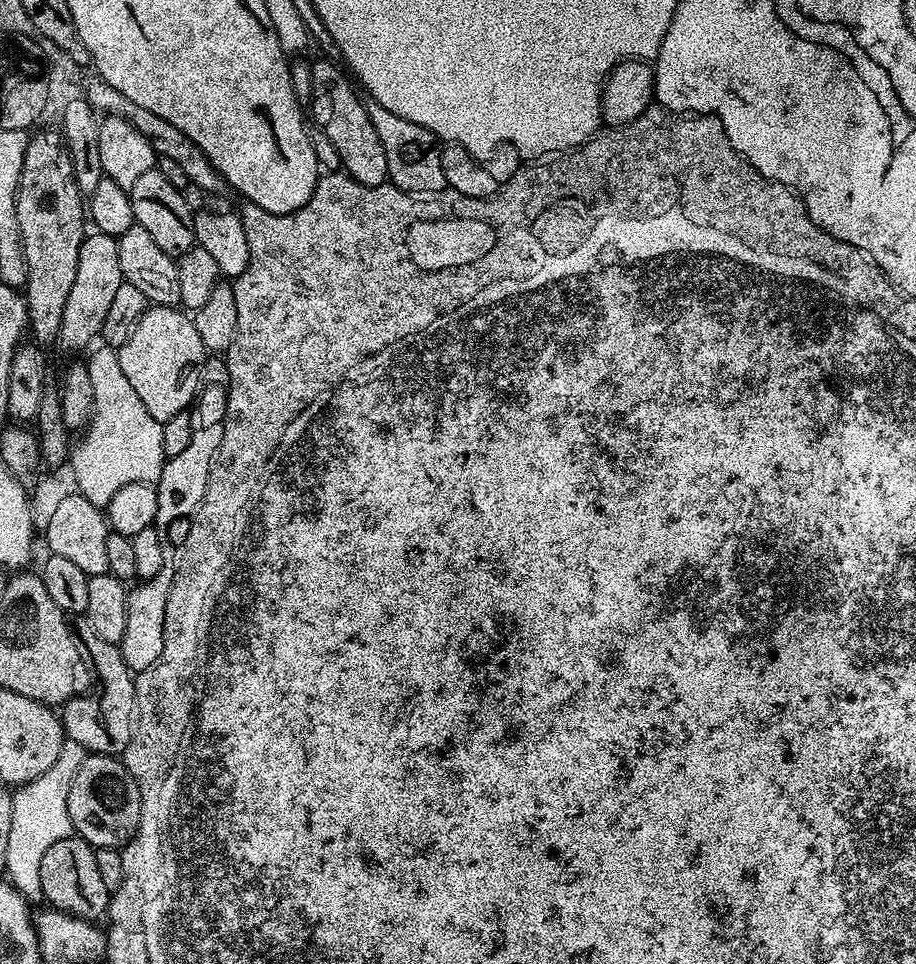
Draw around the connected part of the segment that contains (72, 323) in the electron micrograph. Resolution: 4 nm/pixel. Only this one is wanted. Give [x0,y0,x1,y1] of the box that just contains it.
[58,231,125,352]

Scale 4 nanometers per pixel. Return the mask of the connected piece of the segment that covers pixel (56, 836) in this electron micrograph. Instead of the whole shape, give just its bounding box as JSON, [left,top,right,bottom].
[6,739,85,902]

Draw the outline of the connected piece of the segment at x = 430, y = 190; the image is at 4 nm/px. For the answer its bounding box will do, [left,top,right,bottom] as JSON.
[364,99,445,194]

